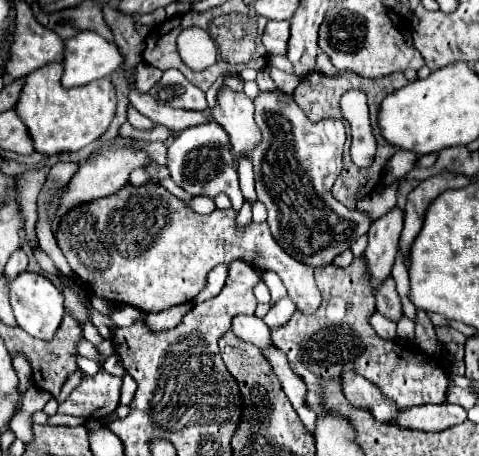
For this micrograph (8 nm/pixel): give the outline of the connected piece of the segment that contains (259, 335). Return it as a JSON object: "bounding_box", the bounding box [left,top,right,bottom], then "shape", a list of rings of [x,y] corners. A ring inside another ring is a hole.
{"bounding_box":[233,314,273,348],"shape":[[[239,314],[233,318],[233,334],[239,340],[255,344],[257,348],[273,348],[273,340],[269,336],[269,326],[257,316]]]}

